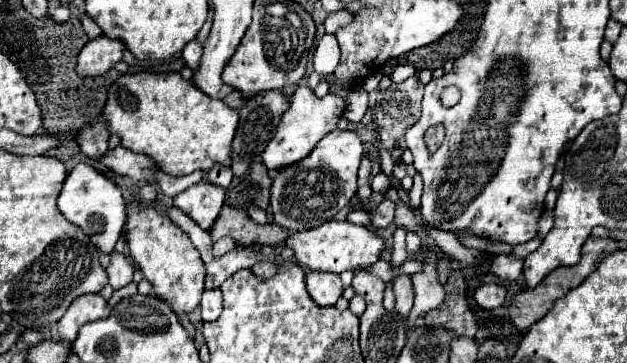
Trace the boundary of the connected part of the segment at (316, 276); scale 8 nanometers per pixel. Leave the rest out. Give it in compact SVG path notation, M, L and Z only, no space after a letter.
M308 271L306 275L306 285L310 297L318 305L336 305L336 301L342 297L344 285L336 273L314 273Z

